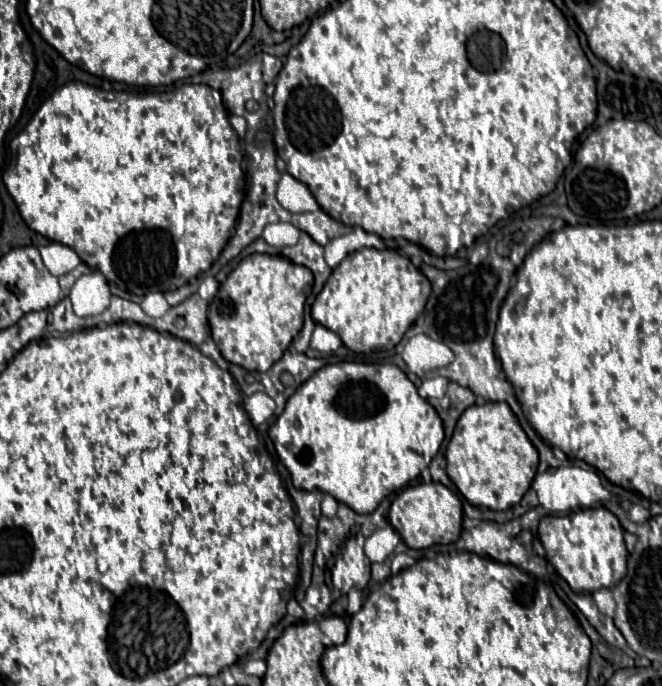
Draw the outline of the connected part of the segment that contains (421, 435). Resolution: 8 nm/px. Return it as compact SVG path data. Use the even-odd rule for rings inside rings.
M337 362L319 368L295 390L283 414L271 424L269 438L281 462L291 472L295 488L321 490L359 514L371 514L385 496L415 480L437 454L443 442L443 422L435 408L417 394L415 384L395 364Z

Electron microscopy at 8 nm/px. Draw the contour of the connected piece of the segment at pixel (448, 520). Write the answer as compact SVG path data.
M439 482L431 484L417 484L407 486L397 498L391 502L389 508L389 522L399 532L403 542L409 548L429 548L433 544L451 544L457 542L461 536L461 522L463 522L463 508L457 494L453 494L447 486Z

